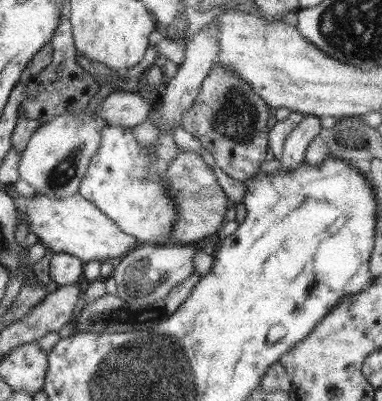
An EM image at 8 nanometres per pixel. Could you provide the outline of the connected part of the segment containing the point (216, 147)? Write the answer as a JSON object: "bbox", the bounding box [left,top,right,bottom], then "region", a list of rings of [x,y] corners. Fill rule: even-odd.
{"bbox":[180,64,273,181],"region":[[[220,64],[212,66],[193,104],[184,112],[180,125],[211,152],[217,167],[235,180],[247,181],[266,161],[269,147],[267,120],[273,109],[251,88]]]}

